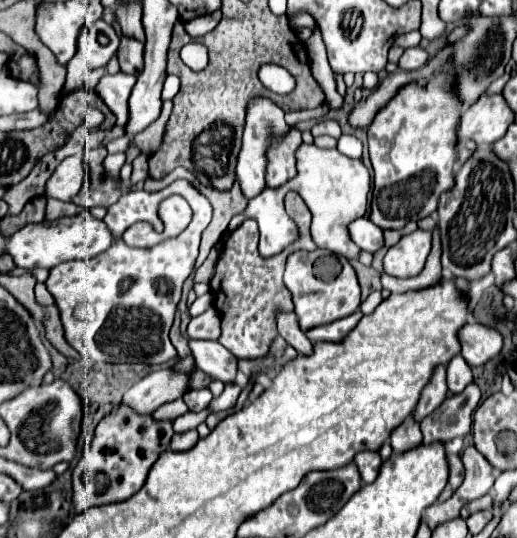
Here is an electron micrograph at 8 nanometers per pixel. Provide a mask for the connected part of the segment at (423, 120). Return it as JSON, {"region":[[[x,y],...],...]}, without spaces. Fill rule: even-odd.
{"region":[[[446,62],[442,66],[442,74],[430,80],[430,86],[422,90],[422,86],[404,86],[378,114],[374,122],[368,126],[368,146],[370,160],[374,168],[374,190],[372,190],[372,212],[370,220],[384,230],[400,230],[410,220],[422,220],[436,212],[438,198],[442,192],[454,186],[454,164],[458,160],[458,118],[462,116],[462,102],[454,98],[454,74],[450,72],[454,64]]]}

